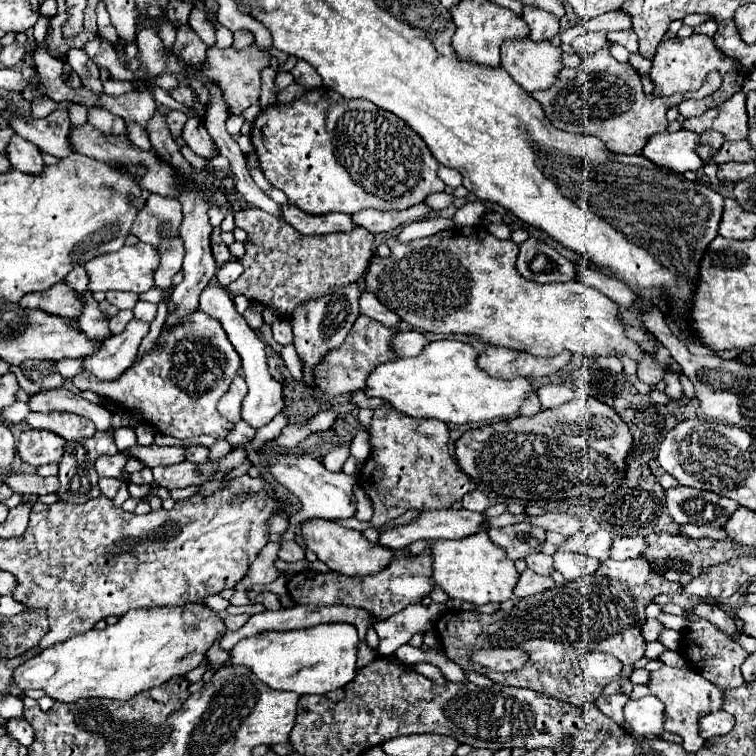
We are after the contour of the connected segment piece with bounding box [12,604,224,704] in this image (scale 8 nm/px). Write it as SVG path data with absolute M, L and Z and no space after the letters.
M188 604L188 608L144 608L144 610L128 610L114 626L106 626L104 630L88 630L88 632L84 632L84 634L78 634L78 636L74 636L74 638L70 638L70 640L66 640L66 642L62 642L62 644L56 644L56 646L52 646L52 648L46 648L44 652L40 652L38 656L34 656L34 658L30 658L30 660L26 660L24 664L20 664L16 670L14 670L14 682L22 688L22 690L28 690L28 688L38 688L38 690L44 690L46 692L46 696L50 696L52 700L56 700L56 702L64 702L64 704L74 704L74 702L78 702L80 698L112 698L112 700L130 700L130 698L134 698L136 694L140 694L140 692L144 692L144 690L148 690L148 688L156 688L156 686L160 686L160 684L164 684L164 682L168 682L168 680L172 680L172 678L176 678L176 676L184 676L184 674L188 674L190 670L194 670L198 664L202 664L204 662L204 658L206 658L206 652L210 650L210 646L214 644L214 640L218 638L218 634L220 632L224 632L224 622L216 616L216 612L214 610L210 610L210 608L200 608L200 606L196 606L196 604Z

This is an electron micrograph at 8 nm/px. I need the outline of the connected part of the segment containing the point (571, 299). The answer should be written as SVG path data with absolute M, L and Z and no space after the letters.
M456 226L412 242L388 238L386 244L392 254L388 258L374 256L370 260L364 278L366 290L416 330L440 336L466 334L490 346L504 346L532 356L556 356L562 350L568 350L590 360L614 354L626 354L632 360L640 360L640 348L624 336L624 326L618 320L618 304L580 280L564 284L536 284L524 280L516 270L518 246L512 240L494 238L484 226Z

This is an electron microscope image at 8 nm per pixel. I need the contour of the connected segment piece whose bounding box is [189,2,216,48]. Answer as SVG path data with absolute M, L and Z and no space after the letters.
M198 2L193 7L189 25L202 38L208 48L215 45L215 29L206 17L205 4L203 2Z

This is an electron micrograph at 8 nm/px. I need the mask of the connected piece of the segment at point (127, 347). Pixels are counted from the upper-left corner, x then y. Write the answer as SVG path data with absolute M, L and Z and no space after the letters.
M130 321L122 334L108 338L104 346L84 362L84 370L90 370L100 380L116 380L136 360L140 342L148 330L149 323Z

